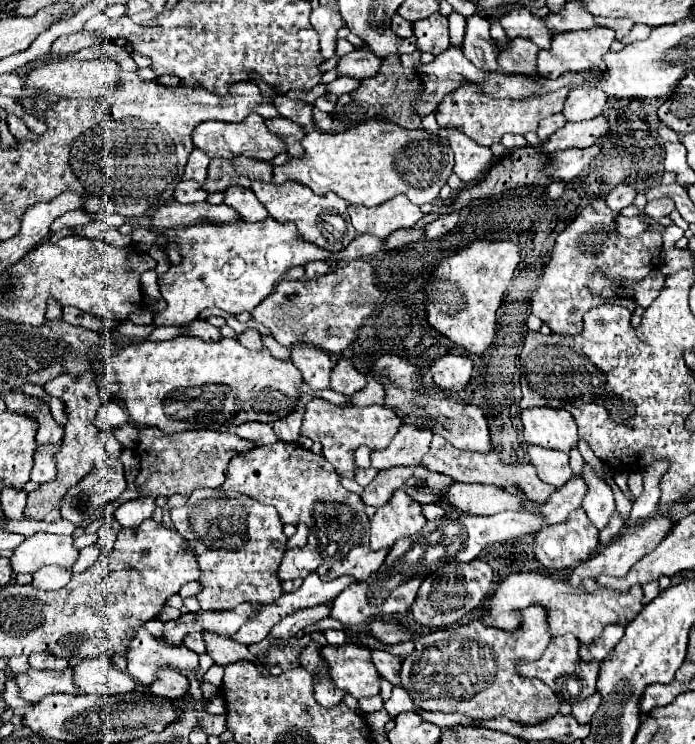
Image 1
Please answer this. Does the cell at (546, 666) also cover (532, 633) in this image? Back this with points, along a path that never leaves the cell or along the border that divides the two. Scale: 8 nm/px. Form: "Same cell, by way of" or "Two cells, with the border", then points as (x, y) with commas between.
Two cells, with the border (552, 637), (551, 643), (549, 643), (547, 650), (540, 659), (531, 662), (518, 662), (517, 671), (523, 677), (542, 679), (558, 697)

